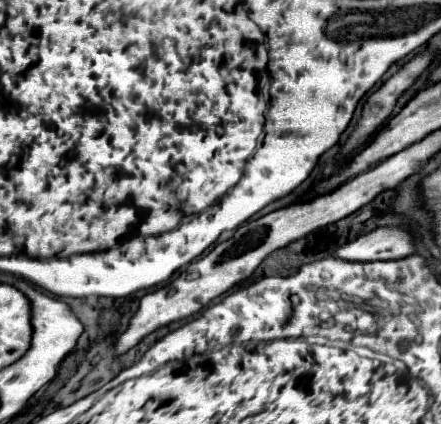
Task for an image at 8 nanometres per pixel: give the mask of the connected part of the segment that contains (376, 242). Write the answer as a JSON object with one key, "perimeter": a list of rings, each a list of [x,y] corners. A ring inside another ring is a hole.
{"perimeter":[[[375,229],[367,235],[357,237],[355,241],[349,241],[341,245],[337,251],[331,253],[335,259],[351,261],[351,263],[371,263],[371,261],[391,261],[391,259],[403,259],[413,253],[411,235],[405,229]]]}

